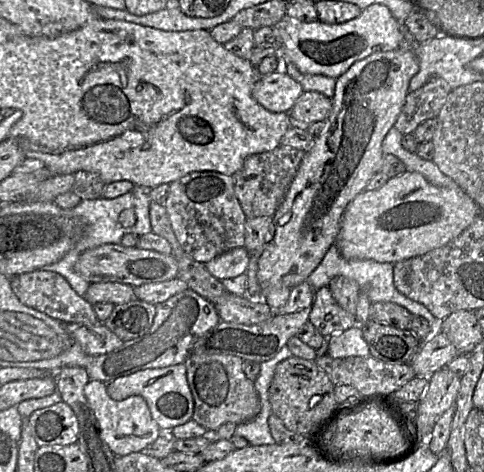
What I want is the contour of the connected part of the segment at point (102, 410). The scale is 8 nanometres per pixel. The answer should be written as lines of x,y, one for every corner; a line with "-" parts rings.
90,380
84,388
87,402
100,428
101,436
115,456
141,452
161,434
161,428
153,420
147,402
142,396
133,395
122,401
115,401
107,394
107,384

